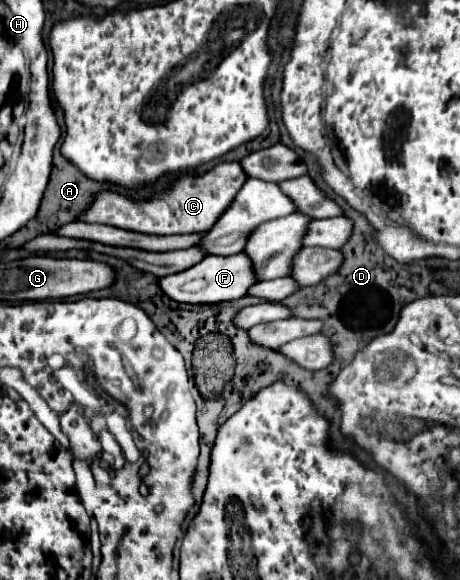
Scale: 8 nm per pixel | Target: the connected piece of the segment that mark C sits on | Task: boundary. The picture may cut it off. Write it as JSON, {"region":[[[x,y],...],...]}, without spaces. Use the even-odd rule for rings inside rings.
{"region":[[[223,162],[207,170],[205,174],[183,174],[173,180],[165,190],[155,192],[151,198],[131,198],[113,190],[101,190],[95,194],[91,206],[77,218],[81,222],[95,222],[117,226],[121,230],[131,230],[139,234],[193,234],[211,228],[225,208],[233,202],[235,194],[247,180],[247,174],[237,162]]]}

